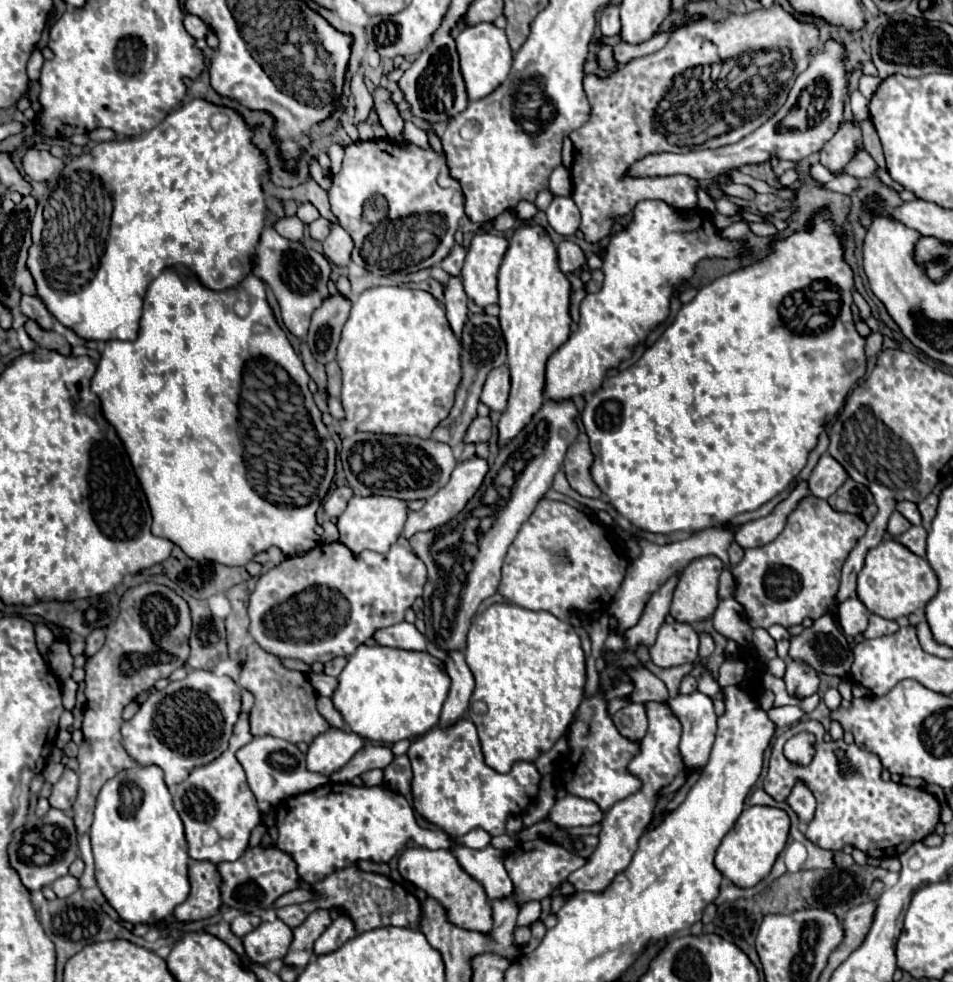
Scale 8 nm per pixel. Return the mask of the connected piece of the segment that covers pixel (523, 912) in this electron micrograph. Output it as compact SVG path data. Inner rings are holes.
M530 901L526 903L519 911L516 927L529 926L538 920L541 914L541 903L539 901Z

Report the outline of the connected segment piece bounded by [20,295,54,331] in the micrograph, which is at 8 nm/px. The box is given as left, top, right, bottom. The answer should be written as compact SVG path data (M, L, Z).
M22 295L20 309L22 309L22 313L24 313L28 319L36 321L42 329L46 329L46 331L54 331L54 317L48 313L46 305L44 305L38 297Z

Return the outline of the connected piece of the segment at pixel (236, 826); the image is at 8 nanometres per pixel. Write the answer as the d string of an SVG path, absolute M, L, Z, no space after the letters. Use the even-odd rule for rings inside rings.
M240 715L228 751L224 751L220 759L214 759L204 767L196 767L196 771L192 771L192 775L176 787L174 807L186 829L188 853L196 861L210 861L210 863L236 861L246 851L250 833L260 821L260 813L262 813L260 805L248 787L246 773L240 767L240 761L236 759L236 751L246 743L250 743L252 739L254 737L250 733L248 715ZM210 827L218 831L218 841L214 845L204 843L204 833Z

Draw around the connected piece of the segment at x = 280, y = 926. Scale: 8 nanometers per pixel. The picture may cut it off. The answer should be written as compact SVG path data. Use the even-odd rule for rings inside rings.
M272 919L260 923L260 927L248 933L242 941L248 957L254 963L266 965L274 959L284 959L292 943L292 929L284 921Z

